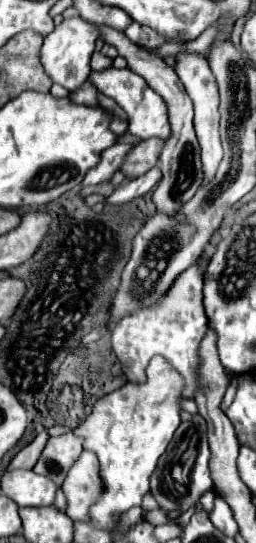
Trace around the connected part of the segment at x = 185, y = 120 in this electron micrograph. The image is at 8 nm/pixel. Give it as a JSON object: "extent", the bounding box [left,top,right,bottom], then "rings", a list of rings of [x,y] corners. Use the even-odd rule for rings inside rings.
{"extent":[98,26,202,216],"rings":[[[98,26],[100,36],[104,36],[104,40],[112,46],[116,46],[118,54],[122,58],[126,58],[128,68],[136,74],[140,74],[148,86],[152,86],[152,90],[156,90],[156,94],[160,94],[168,106],[168,120],[170,120],[170,138],[164,144],[164,150],[160,154],[160,170],[162,170],[162,180],[158,184],[158,188],[152,194],[152,202],[156,204],[156,212],[158,214],[166,214],[166,216],[176,216],[176,212],[182,208],[182,204],[188,202],[188,198],[192,198],[198,190],[198,186],[202,184],[202,162],[200,162],[200,146],[196,142],[196,134],[194,134],[194,126],[192,126],[192,100],[186,96],[186,90],[180,82],[180,78],[176,76],[176,72],[158,56],[152,56],[148,52],[138,50],[138,46],[124,34],[118,30],[112,30],[108,26]]]}

